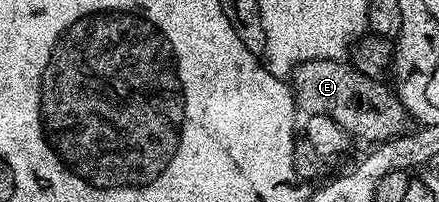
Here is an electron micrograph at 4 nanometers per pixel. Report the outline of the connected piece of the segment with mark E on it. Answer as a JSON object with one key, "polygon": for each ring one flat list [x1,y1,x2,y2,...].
{"polygon":[[322,58,316,61,302,62,292,70,290,76,292,95,296,99,297,106,303,112,305,109,305,114,330,115,330,119,334,119,334,123,338,123,338,127,342,127,345,133,353,138,361,137,364,141,372,141,371,143,389,141,409,132,410,129,408,109,396,98,395,92,387,84,385,84,386,86,384,84,383,80,362,75,362,71,358,71,355,65,344,59]]}

